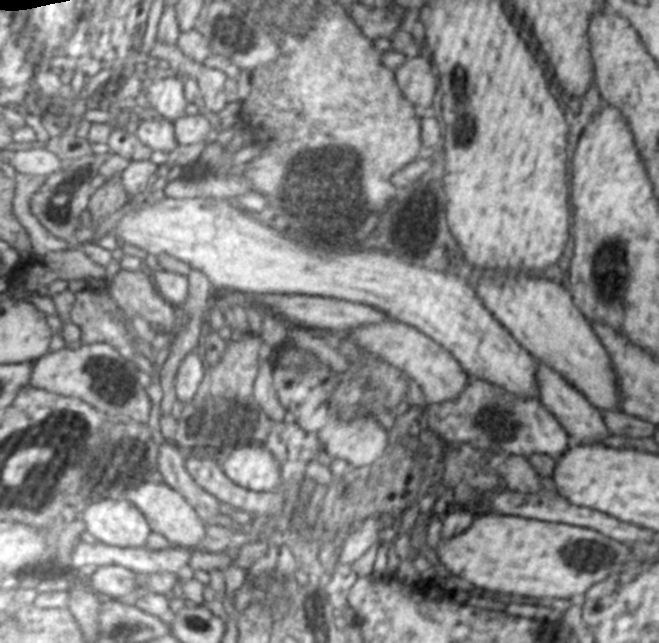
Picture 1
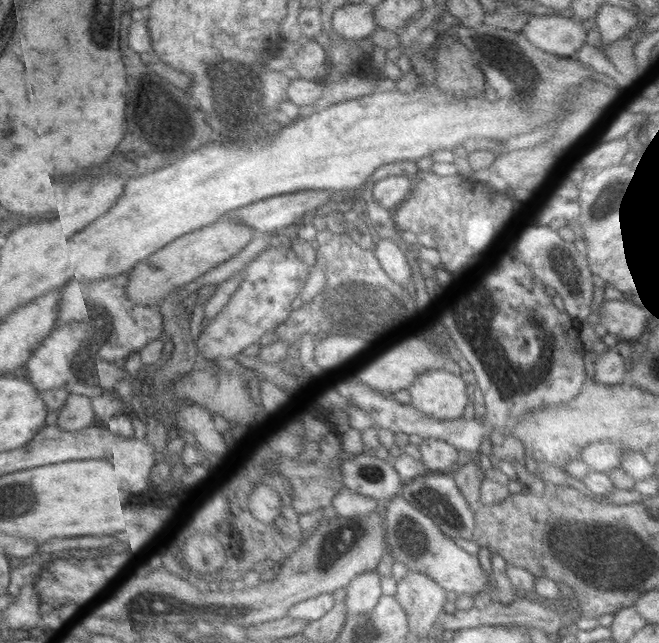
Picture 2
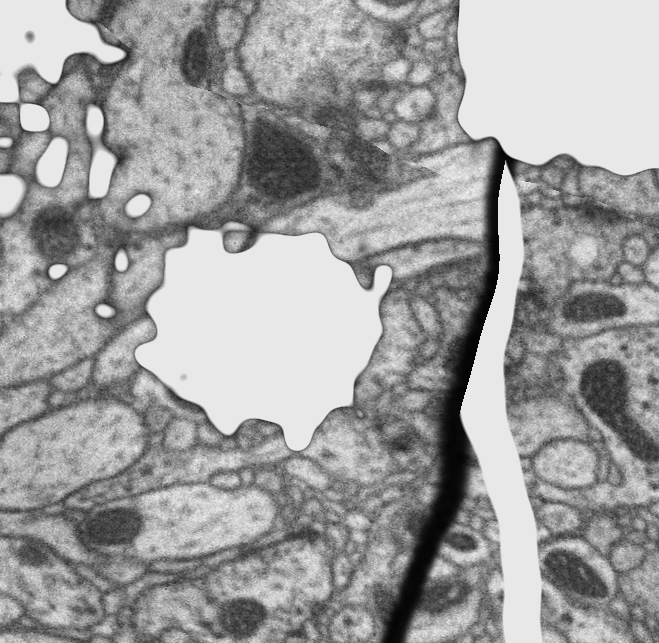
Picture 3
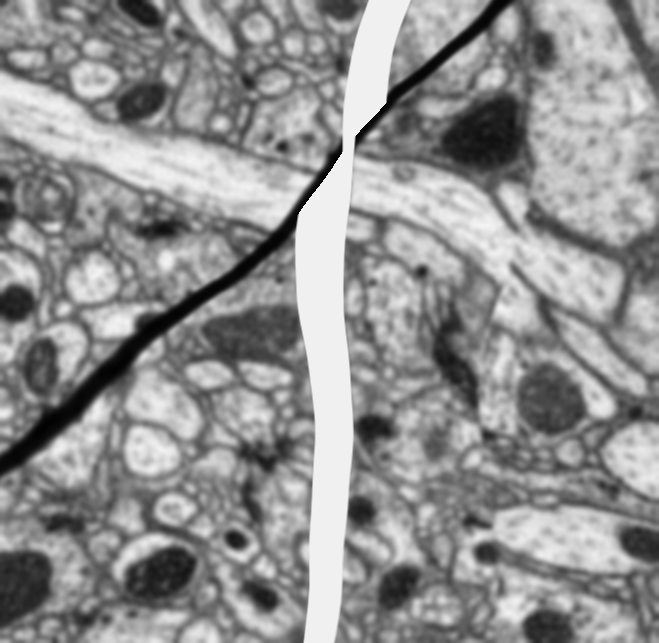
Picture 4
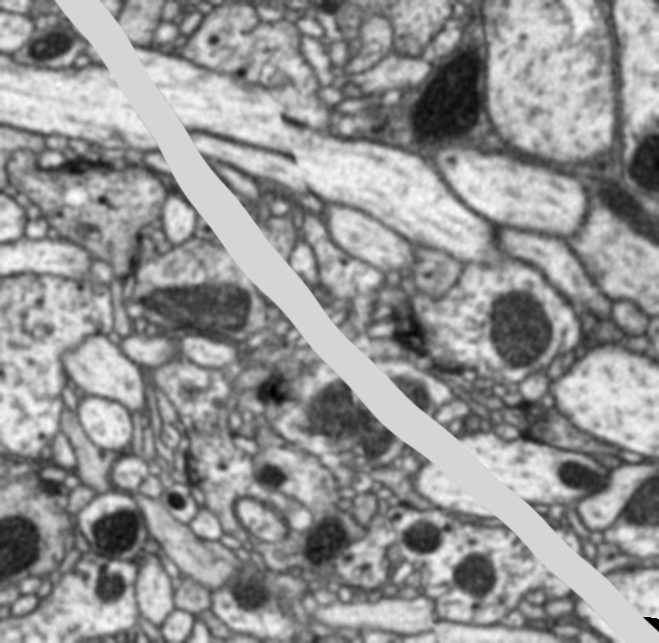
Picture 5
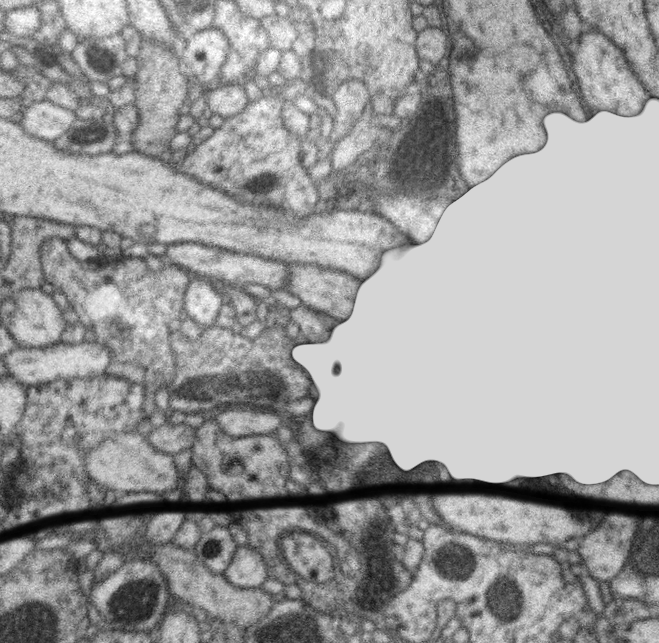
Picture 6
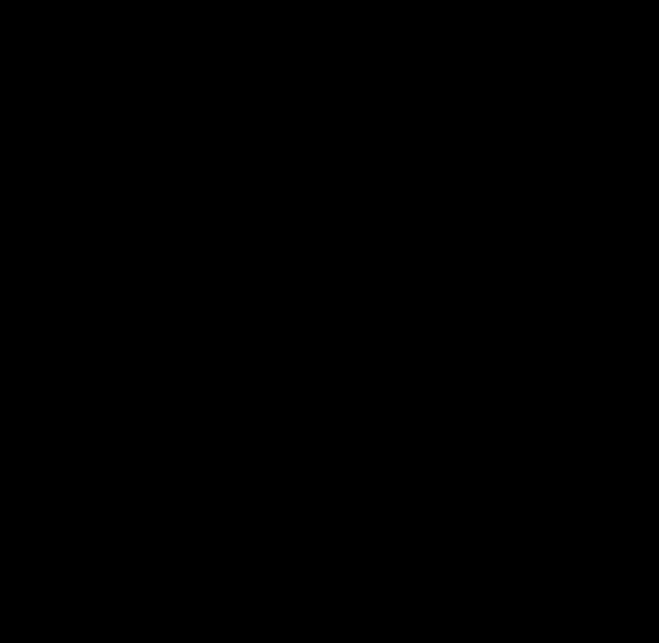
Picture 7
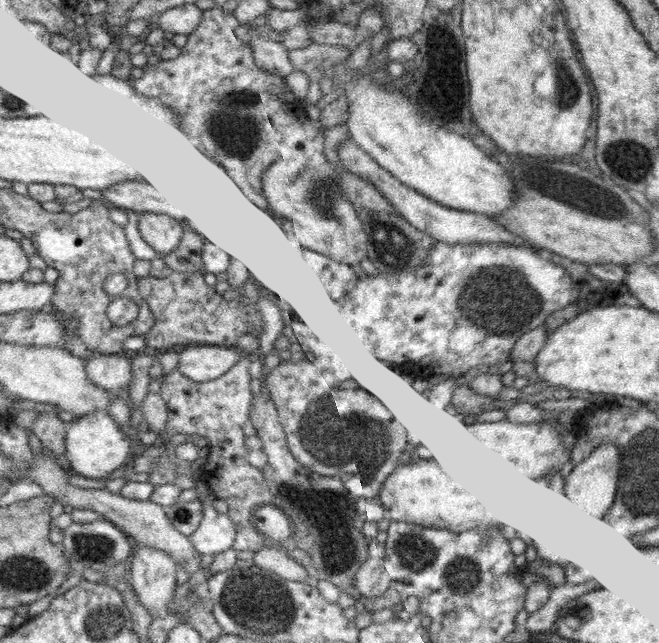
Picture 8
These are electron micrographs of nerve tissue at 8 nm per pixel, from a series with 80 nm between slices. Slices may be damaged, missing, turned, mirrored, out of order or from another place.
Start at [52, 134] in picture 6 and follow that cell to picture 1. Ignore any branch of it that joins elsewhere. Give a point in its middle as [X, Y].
[40, 162]

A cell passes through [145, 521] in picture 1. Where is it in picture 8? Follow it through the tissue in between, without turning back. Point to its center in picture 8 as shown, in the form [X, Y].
[95, 445]

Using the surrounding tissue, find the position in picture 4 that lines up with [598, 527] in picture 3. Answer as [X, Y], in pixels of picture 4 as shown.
[131, 519]

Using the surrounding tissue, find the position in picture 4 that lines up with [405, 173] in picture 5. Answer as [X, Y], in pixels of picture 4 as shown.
[438, 182]

